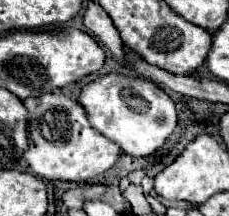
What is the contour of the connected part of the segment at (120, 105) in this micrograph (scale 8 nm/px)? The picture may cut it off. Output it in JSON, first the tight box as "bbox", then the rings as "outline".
{"bbox":[79,74,177,158],"outline":[[[105,74],[83,86],[79,96],[81,106],[93,128],[117,142],[121,150],[133,158],[155,154],[177,126],[175,102],[153,82],[139,76]]]}

